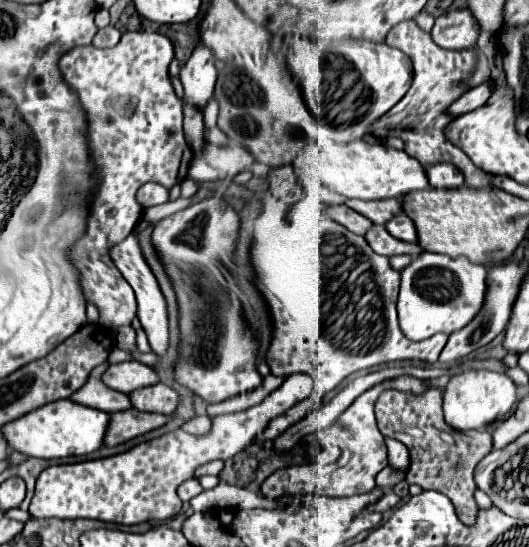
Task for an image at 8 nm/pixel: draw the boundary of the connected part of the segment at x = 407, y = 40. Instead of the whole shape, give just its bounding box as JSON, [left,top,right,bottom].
[372,21,490,187]

